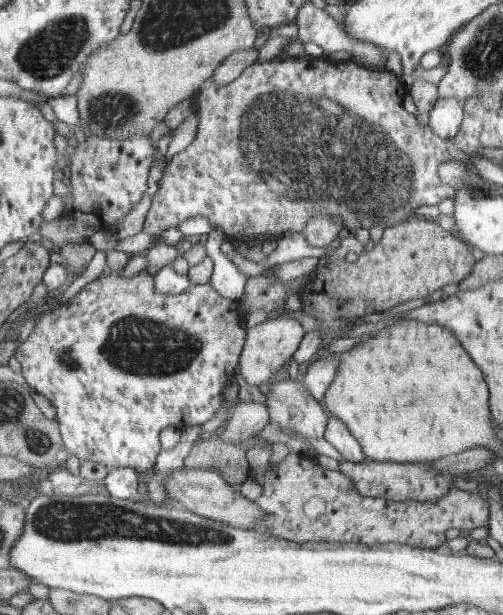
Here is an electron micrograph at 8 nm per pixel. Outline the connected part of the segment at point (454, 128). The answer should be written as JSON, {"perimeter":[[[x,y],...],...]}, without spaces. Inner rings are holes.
{"perimeter":[[[458,97],[440,98],[432,111],[430,125],[432,131],[441,138],[452,140],[460,133],[463,121],[463,104]]]}

